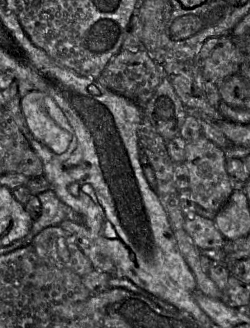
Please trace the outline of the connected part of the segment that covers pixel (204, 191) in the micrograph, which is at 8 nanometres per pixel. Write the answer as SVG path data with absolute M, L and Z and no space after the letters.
M203 135L196 140L187 142L183 164L188 172L188 189L198 206L218 212L228 201L234 188L226 171L226 160L226 151Z

